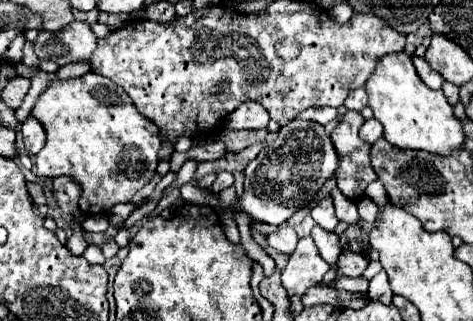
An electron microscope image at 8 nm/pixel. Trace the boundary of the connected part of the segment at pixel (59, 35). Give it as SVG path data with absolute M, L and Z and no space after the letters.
M75 21L71 27L55 33L41 29L33 45L39 59L55 61L63 67L75 61L89 61L97 47L97 37L87 23Z

